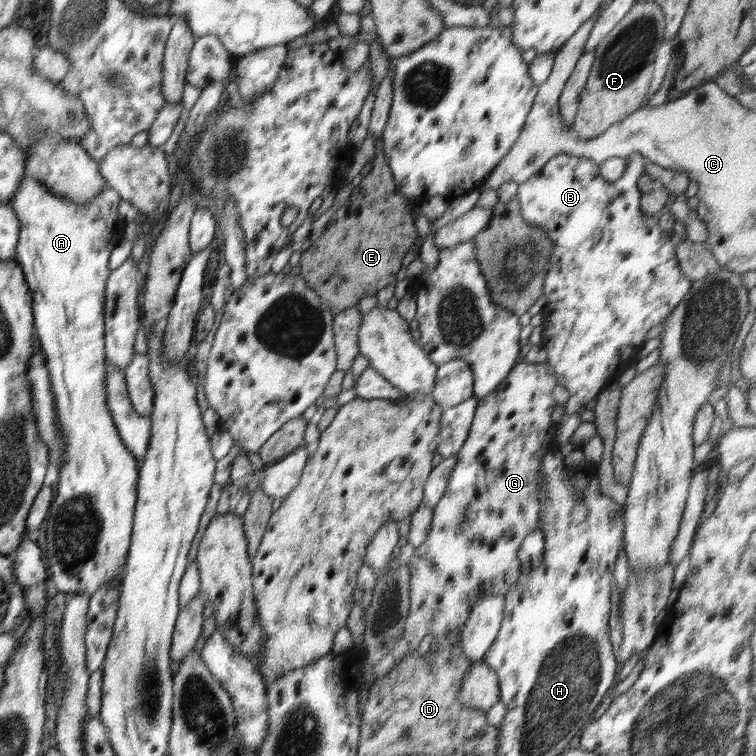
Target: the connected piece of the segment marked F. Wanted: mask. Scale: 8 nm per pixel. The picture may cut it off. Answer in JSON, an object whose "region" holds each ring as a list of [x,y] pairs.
{"region":[[[640,1],[598,43],[593,51],[594,66],[585,82],[585,90],[580,93],[571,126],[576,136],[583,140],[596,138],[644,105],[653,77],[657,48],[665,39],[664,31],[665,18],[661,6],[653,1]]]}

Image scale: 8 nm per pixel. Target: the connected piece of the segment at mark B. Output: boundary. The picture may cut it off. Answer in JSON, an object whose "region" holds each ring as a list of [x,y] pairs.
{"region":[[[639,152],[632,153],[628,157],[626,170],[624,174],[615,181],[608,182],[600,174],[599,165],[593,160],[585,159],[580,156],[562,154],[553,156],[548,162],[532,175],[528,180],[519,183],[517,190],[517,200],[521,209],[521,215],[532,226],[540,227],[542,231],[548,234],[548,238],[553,244],[553,250],[549,258],[549,269],[541,285],[542,294],[548,299],[542,312],[545,314],[544,327],[546,336],[543,338],[542,345],[546,348],[547,362],[554,369],[553,374],[557,378],[557,384],[563,386],[570,393],[570,399],[564,406],[566,415],[578,413],[592,399],[600,395],[600,391],[610,382],[614,382],[625,370],[636,363],[637,356],[645,344],[646,333],[654,326],[662,324],[666,317],[676,308],[680,301],[690,290],[693,281],[691,281],[679,269],[677,254],[675,253],[675,244],[670,240],[669,234],[659,228],[657,219],[652,219],[642,212],[640,202],[642,202],[642,193],[639,191],[638,179],[645,173],[645,157]]]}

